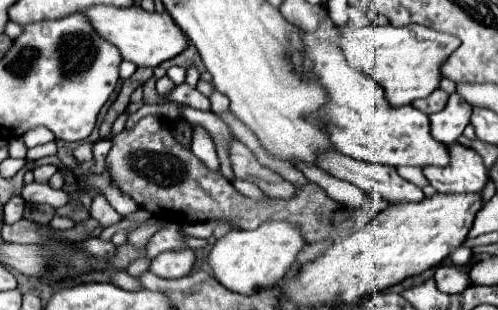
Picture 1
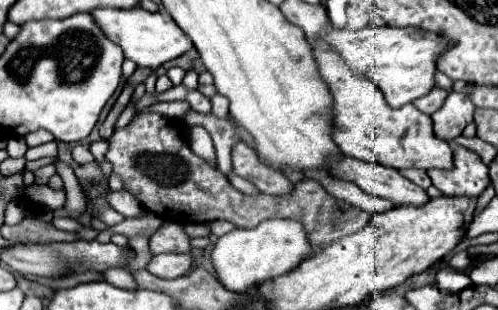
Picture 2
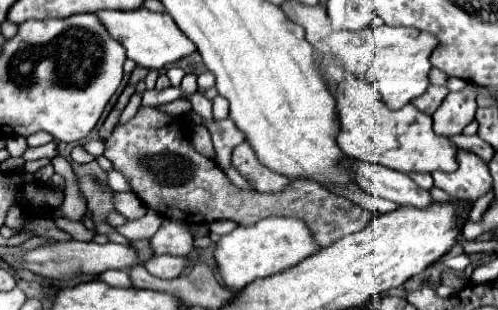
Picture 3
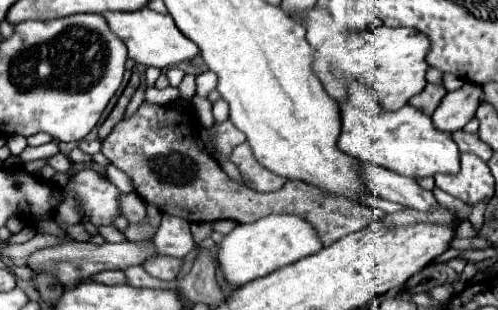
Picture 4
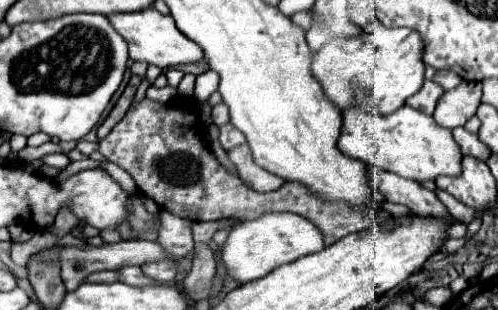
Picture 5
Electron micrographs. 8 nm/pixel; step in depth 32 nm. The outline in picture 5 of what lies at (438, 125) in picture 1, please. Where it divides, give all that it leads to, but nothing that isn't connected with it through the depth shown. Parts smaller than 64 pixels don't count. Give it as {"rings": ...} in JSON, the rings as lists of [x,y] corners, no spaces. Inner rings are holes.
{"rings":[[[462,80],[454,90],[448,90],[440,96],[434,120],[450,130],[456,126],[464,126],[464,122],[476,114],[480,98],[482,98],[482,84]]]}

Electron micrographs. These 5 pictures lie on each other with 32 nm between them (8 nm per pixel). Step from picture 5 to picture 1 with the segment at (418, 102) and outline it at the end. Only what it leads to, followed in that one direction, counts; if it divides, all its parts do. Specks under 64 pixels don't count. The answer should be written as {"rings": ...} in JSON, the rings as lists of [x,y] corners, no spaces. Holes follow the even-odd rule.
{"rings":[[[438,88],[438,90],[434,90],[430,96],[420,98],[420,100],[414,100],[412,104],[414,104],[420,112],[424,112],[424,114],[434,114],[434,112],[438,112],[440,108],[444,108],[446,100],[448,100],[448,94]]]}

